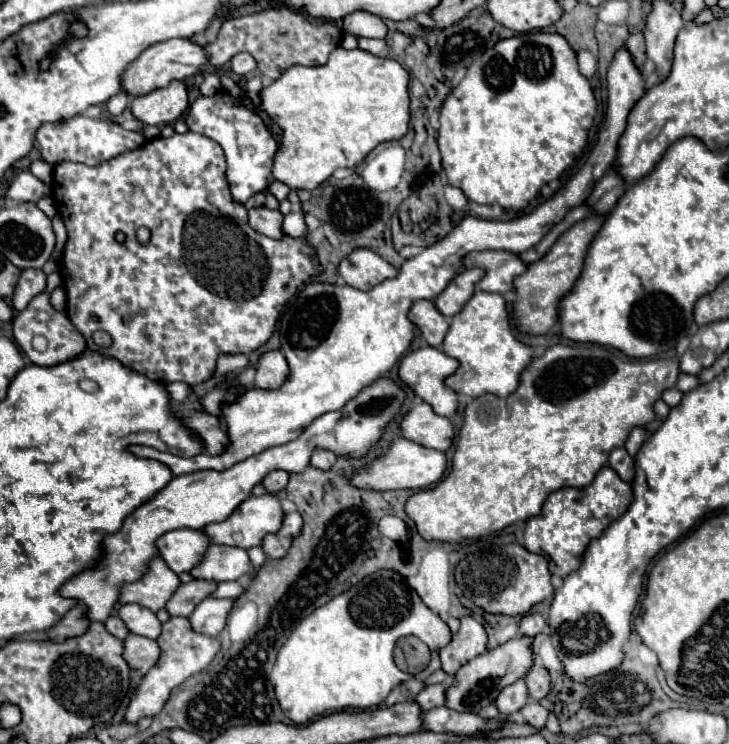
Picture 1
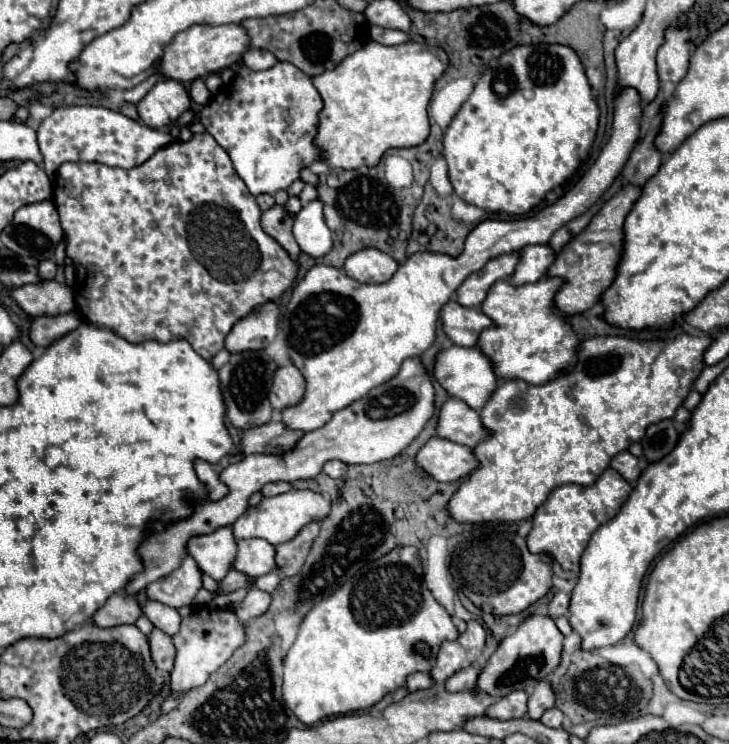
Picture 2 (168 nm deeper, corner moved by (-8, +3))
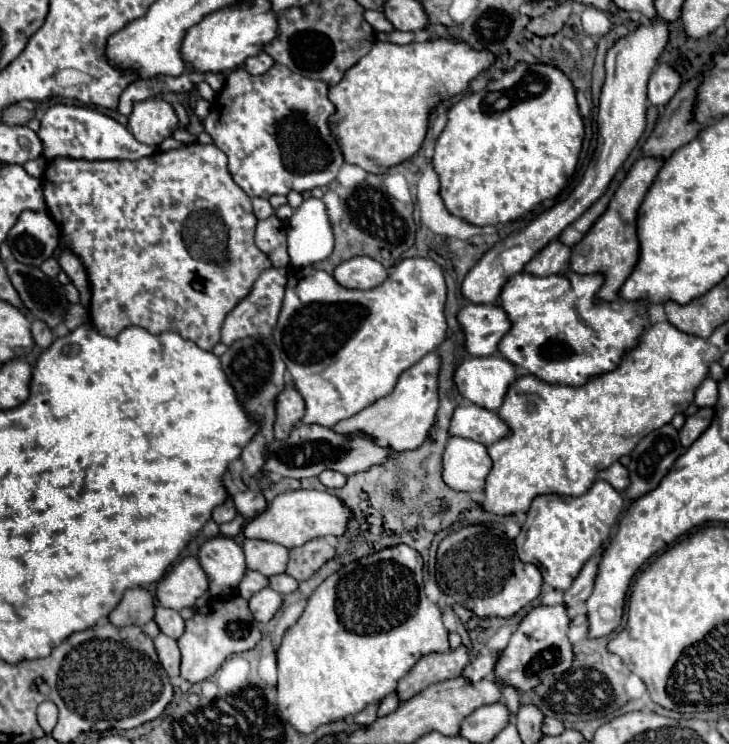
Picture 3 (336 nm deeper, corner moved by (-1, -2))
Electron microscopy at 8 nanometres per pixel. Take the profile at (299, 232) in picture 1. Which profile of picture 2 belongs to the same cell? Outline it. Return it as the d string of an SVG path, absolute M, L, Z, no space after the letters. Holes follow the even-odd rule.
M312 200L294 216L294 238L302 252L312 258L324 256L332 248L332 232L324 222L322 202Z

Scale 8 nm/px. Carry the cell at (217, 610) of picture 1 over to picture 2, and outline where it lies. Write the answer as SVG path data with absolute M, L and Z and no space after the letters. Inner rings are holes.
M256 586L248 590L246 598L234 608L236 618L240 618L240 624L246 624L248 620L254 620L258 616L262 616L270 606L270 594L258 590Z

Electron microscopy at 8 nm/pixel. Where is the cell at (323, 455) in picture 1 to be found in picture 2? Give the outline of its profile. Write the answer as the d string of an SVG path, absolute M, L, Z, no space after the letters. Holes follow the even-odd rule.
M332 460L332 462L326 462L324 464L324 472L328 476L332 476L332 478L342 478L346 474L346 468L348 466L344 462L340 462L340 460Z

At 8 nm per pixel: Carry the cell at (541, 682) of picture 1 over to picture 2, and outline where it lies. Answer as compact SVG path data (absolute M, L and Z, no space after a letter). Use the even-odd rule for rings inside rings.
M542 680L542 682L538 682L534 694L528 698L528 716L534 718L534 720L538 720L544 714L544 710L548 710L552 706L554 706L552 684L546 682L546 680Z

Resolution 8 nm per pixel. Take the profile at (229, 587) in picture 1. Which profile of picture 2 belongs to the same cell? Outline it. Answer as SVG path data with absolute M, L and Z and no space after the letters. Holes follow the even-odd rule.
M264 574L260 578L256 578L256 588L264 590L264 592L274 592L280 584L280 578L276 574Z

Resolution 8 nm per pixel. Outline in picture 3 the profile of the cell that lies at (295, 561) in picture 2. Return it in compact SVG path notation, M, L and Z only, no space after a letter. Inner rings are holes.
M319 537L313 541L307 541L301 547L295 547L289 551L289 565L287 565L287 575L295 577L297 581L305 581L311 575L315 575L329 559L335 555L335 547Z

